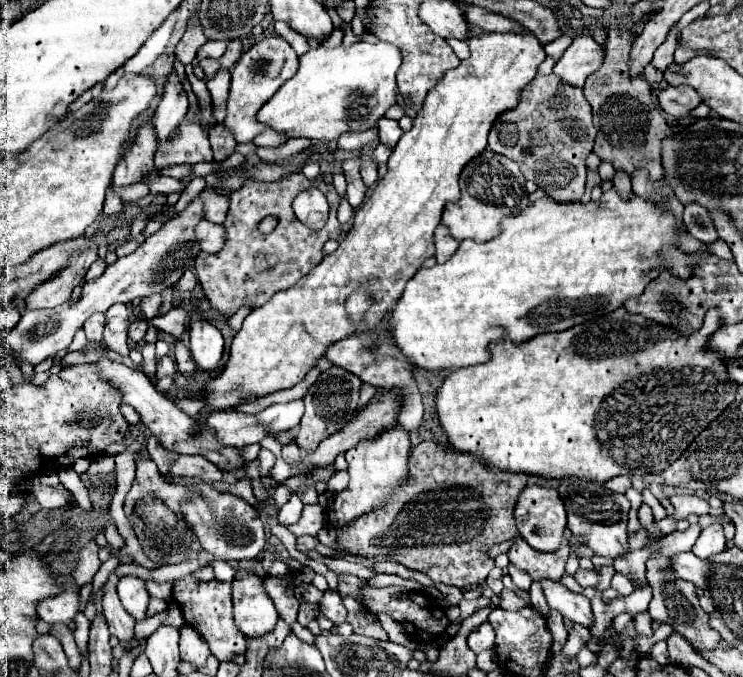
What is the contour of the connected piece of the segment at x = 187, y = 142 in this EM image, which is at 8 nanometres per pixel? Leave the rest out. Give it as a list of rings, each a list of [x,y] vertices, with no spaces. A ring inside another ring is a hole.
[[[196,101],[196,107],[188,109],[186,119],[182,119],[182,123],[178,125],[178,135],[174,135],[174,139],[170,139],[170,143],[166,143],[166,147],[162,147],[162,151],[156,151],[154,155],[154,167],[156,169],[168,169],[174,165],[194,165],[200,161],[212,161],[212,149],[210,149],[210,141],[208,141],[208,133],[202,125],[202,103]]]

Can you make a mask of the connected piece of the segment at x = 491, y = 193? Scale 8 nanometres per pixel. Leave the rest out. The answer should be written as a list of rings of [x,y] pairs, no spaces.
[[[484,149],[462,169],[460,191],[462,191],[462,197],[456,203],[448,203],[442,215],[442,225],[448,227],[450,235],[456,241],[472,239],[476,243],[486,243],[494,235],[498,235],[498,231],[502,231],[500,223],[504,217],[512,217],[528,205],[526,179],[518,163],[490,149]]]

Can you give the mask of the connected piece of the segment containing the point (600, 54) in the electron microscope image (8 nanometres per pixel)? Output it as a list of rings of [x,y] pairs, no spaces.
[[[574,37],[572,45],[566,49],[562,59],[556,63],[554,73],[574,87],[584,87],[588,75],[598,71],[604,61],[604,47],[592,37]]]

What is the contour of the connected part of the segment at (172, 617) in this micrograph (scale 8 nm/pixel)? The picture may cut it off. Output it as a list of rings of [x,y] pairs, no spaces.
[[[168,603],[168,617],[162,621],[162,625],[172,625],[172,627],[182,627],[186,621],[182,619],[180,607],[176,603]]]

